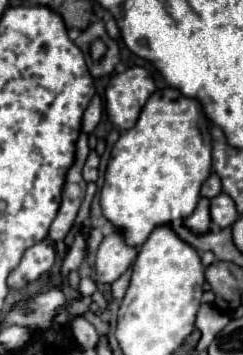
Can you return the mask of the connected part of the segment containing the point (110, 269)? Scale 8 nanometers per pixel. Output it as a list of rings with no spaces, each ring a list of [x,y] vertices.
[[[118,232],[108,234],[98,252],[96,252],[96,264],[94,264],[94,280],[96,284],[112,284],[118,280],[136,258],[136,250],[128,244],[122,244],[122,236]]]

